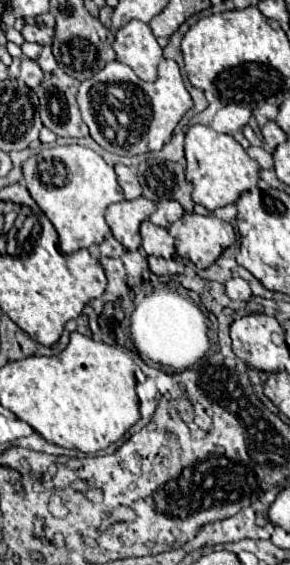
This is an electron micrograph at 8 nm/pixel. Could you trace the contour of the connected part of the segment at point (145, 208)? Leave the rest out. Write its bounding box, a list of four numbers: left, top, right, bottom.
[105,198,155,250]

